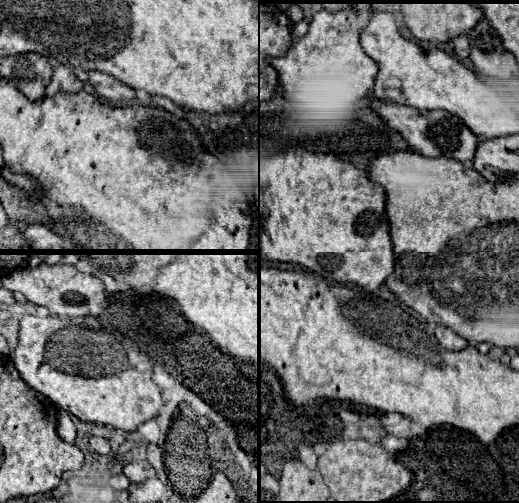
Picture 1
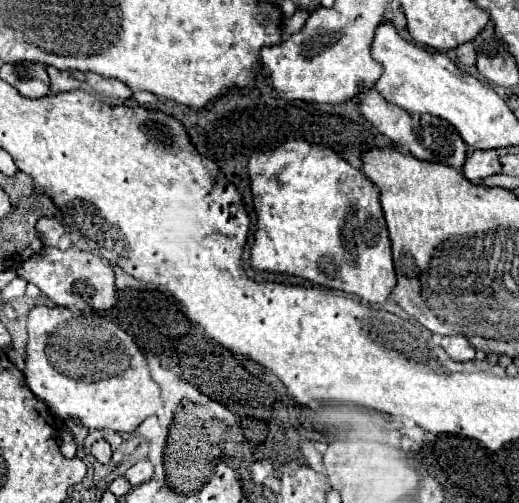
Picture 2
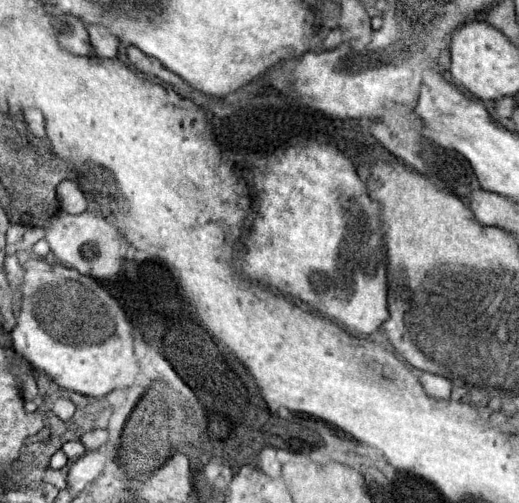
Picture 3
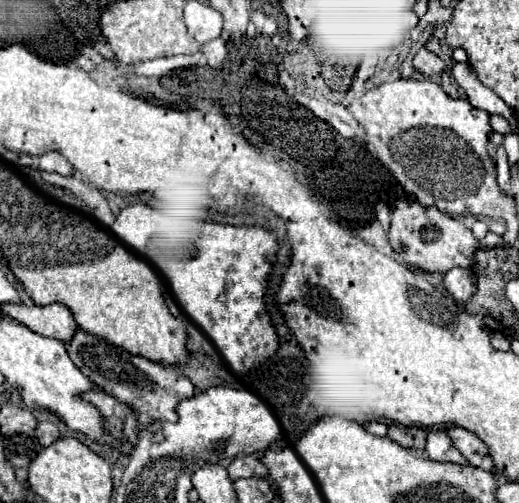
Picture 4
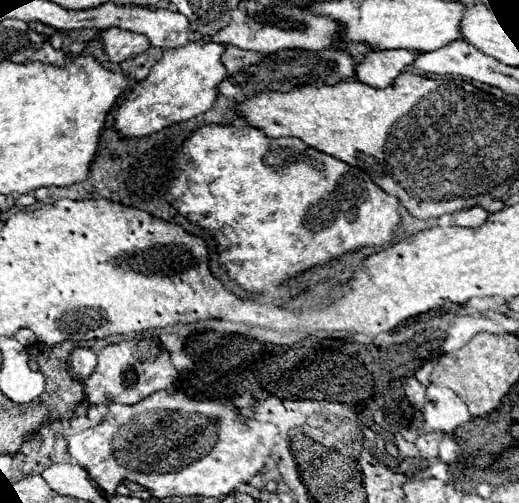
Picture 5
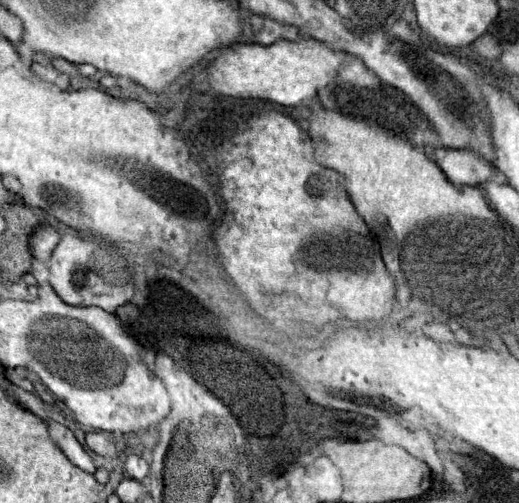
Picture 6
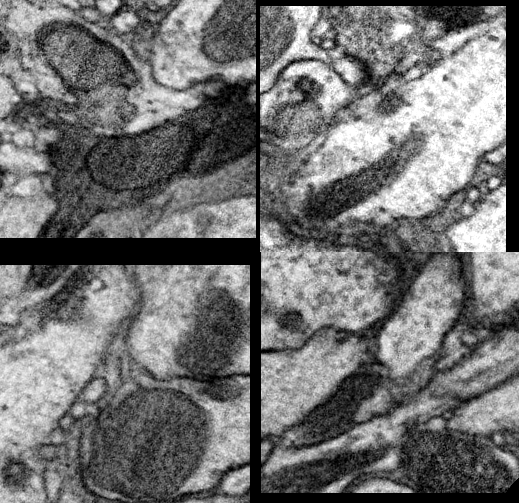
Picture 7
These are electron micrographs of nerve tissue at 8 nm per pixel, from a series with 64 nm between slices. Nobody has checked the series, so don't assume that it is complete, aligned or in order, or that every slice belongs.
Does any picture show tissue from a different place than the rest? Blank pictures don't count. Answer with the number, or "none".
none

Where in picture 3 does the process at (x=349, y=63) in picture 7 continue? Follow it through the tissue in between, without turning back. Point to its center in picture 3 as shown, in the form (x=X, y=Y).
(x=71, y=199)

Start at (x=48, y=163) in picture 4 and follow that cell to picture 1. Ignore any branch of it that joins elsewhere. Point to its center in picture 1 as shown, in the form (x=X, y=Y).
(x=446, y=337)

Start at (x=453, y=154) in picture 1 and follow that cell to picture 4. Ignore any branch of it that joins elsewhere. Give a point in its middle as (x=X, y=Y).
(x=152, y=390)

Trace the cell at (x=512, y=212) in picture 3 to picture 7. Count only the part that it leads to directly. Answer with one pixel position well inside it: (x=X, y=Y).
(x=238, y=481)

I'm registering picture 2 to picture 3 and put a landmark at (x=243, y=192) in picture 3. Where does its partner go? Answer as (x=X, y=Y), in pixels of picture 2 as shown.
(x=233, y=199)

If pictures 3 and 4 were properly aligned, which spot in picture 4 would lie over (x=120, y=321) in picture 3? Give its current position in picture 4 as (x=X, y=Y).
(x=385, y=159)

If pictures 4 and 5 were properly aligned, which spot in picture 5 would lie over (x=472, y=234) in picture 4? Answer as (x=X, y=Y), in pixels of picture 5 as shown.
(x=96, y=405)

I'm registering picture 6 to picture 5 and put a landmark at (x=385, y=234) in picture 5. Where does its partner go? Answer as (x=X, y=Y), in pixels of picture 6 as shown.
(x=365, y=308)

